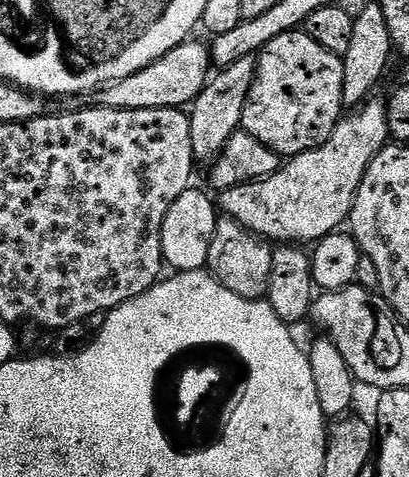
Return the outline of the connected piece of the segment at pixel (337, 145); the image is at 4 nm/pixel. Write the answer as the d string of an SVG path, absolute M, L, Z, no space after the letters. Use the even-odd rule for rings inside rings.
M367 103L356 108L352 112L355 113L352 117L344 116L325 144L316 149L298 153L296 157L280 164L279 170L273 175L260 181L250 181L244 185L222 190L217 197L218 208L246 229L267 238L272 243L307 243L303 241L318 243L323 237L336 232L342 226L339 224L342 221L344 224L350 218L355 196L361 187L361 179L369 163L373 163L375 156L389 141L386 104L371 104Z

